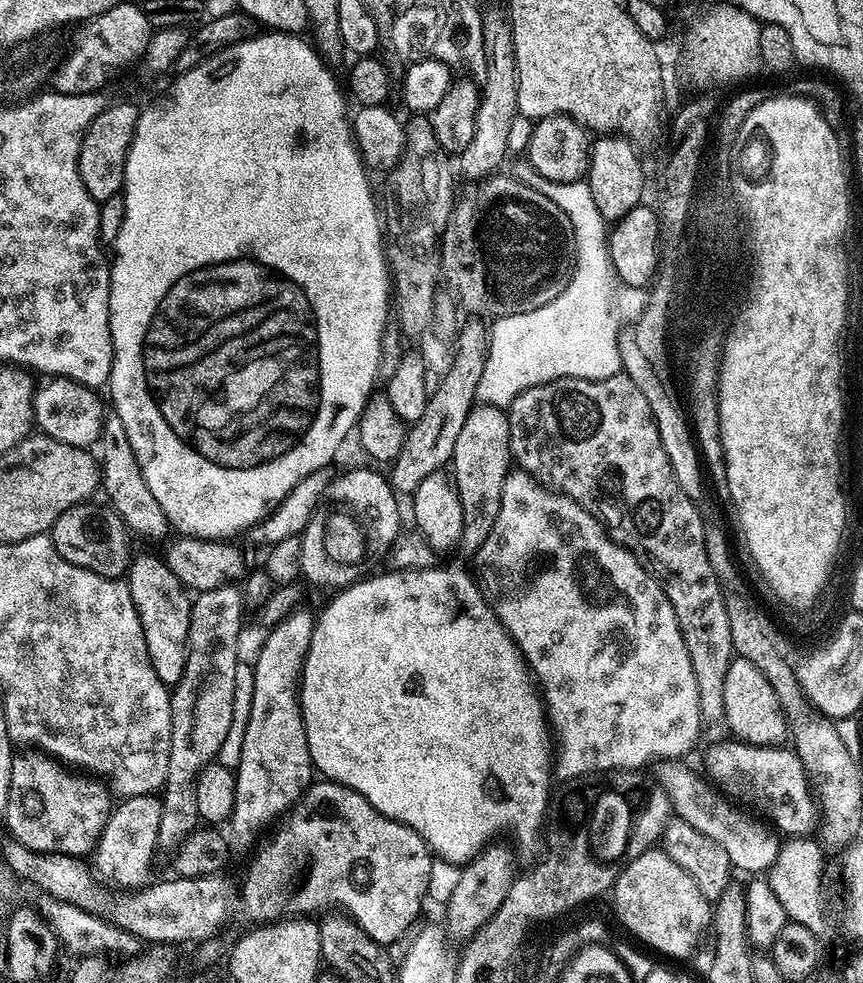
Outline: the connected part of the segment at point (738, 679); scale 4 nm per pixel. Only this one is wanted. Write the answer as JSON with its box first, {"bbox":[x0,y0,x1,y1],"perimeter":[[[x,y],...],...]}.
{"bbox":[724,656,790,746],"perimeter":[[[736,656],[730,662],[730,670],[726,670],[726,706],[724,707],[724,720],[735,739],[745,744],[762,744],[776,746],[780,740],[789,735],[790,725],[784,709],[778,702],[778,694],[774,694],[774,686],[754,664],[746,658]]]}

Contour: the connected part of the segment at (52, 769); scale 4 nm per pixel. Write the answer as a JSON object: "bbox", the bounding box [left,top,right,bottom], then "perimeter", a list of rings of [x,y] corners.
{"bbox":[2,750,114,857],"perimeter":[[[38,750],[27,751],[24,755],[26,756],[17,755],[12,761],[10,798],[8,808],[2,814],[3,819],[8,819],[7,831],[31,851],[87,857],[95,849],[96,842],[108,821],[108,815],[114,807],[113,797],[107,787],[99,779],[77,774],[59,760],[53,760]]]}

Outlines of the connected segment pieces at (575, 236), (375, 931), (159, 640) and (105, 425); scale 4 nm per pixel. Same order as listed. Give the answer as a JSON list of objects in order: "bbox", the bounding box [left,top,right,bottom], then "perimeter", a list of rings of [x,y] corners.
[{"bbox":[476,192,622,406],"perimeter":[[[584,192],[584,204],[564,204],[561,210],[568,219],[570,240],[574,245],[570,275],[560,293],[546,302],[546,306],[491,321],[488,352],[476,390],[476,400],[481,405],[507,406],[519,392],[567,376],[579,380],[605,380],[621,371],[622,288],[608,256],[609,229],[602,214],[598,214],[598,206],[594,206],[590,192]]]},{"bbox":[300,778,434,946],"perimeter":[[[320,778],[308,785],[303,796],[304,808],[300,808],[300,812],[316,816],[316,820],[328,820],[328,836],[316,840],[316,876],[332,876],[332,900],[340,900],[340,910],[355,920],[367,936],[379,944],[392,946],[415,922],[420,907],[426,904],[427,883],[434,859],[428,843],[413,828],[383,816],[365,796],[345,784]]]},{"bbox":[126,555,193,685],"perimeter":[[[159,555],[140,556],[137,560],[135,557],[129,563],[126,583],[142,622],[142,634],[146,638],[146,650],[150,654],[154,674],[158,674],[162,683],[176,685],[186,668],[193,597]]]},{"bbox":[90,410,170,536],"perimeter":[[[114,410],[103,413],[100,434],[91,444],[90,451],[100,466],[102,492],[112,501],[110,507],[124,521],[129,533],[138,532],[142,536],[164,536],[170,532],[170,525],[158,498],[150,494],[150,486],[146,486],[146,478],[142,478],[142,470],[138,466],[138,458],[134,458],[134,446],[130,446],[130,438],[126,438],[126,426],[122,426],[122,418]]]}]

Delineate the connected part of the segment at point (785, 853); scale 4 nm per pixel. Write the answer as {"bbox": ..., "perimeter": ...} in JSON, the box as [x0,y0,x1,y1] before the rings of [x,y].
{"bbox":[766,838,832,938],"perimeter":[[[788,838],[780,845],[780,853],[766,873],[768,885],[774,890],[778,902],[786,910],[789,920],[814,930],[814,934],[827,938],[832,932],[832,920],[824,905],[824,852],[812,838]]]}

